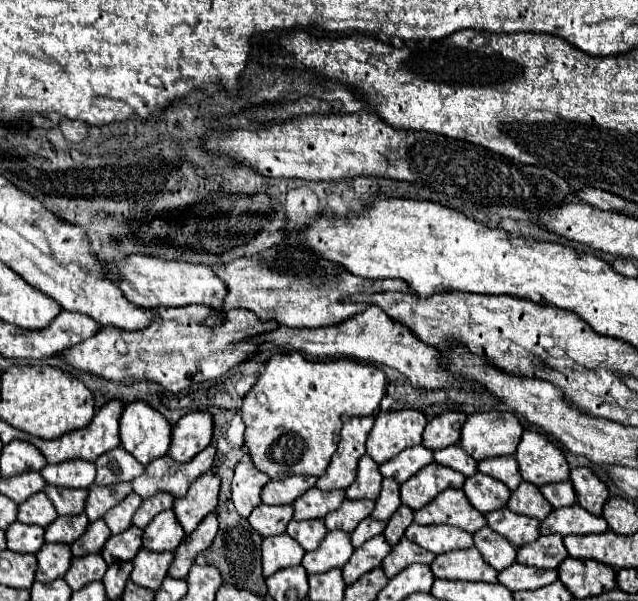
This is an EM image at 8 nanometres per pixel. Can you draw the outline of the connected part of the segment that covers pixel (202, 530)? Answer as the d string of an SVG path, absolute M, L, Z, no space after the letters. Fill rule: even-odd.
M211 512L177 546L175 558L173 558L171 566L169 566L169 576L171 578L185 578L191 564L193 564L193 560L195 560L195 556L199 552L203 552L207 546L211 546L215 534L217 534L217 512Z

